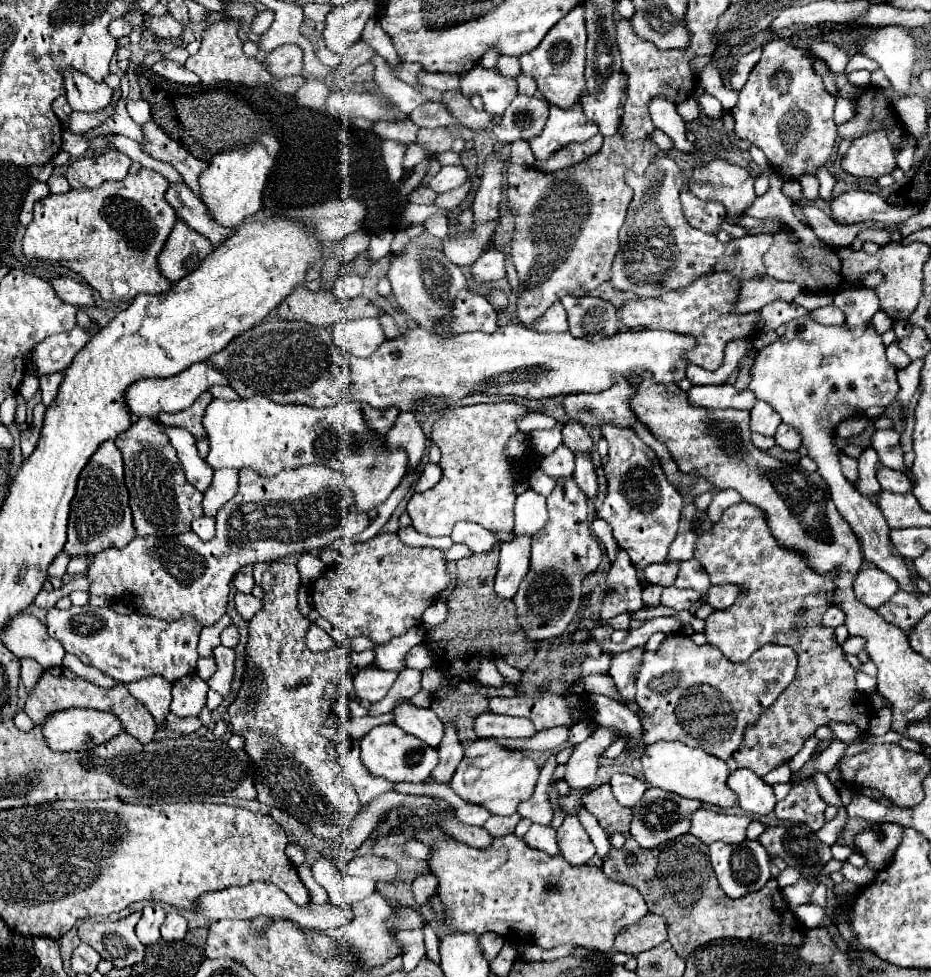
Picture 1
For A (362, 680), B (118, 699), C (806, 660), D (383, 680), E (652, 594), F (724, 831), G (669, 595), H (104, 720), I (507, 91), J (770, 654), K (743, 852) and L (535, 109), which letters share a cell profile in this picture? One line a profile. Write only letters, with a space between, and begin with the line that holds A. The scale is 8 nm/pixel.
A D
B
C
E
F
G
H
I
J
K
L

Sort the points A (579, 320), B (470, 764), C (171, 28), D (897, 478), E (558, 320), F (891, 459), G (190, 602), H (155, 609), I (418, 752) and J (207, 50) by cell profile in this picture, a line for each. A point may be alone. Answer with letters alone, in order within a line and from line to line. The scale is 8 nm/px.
A
B
C
D
E
F
G H
I
J

